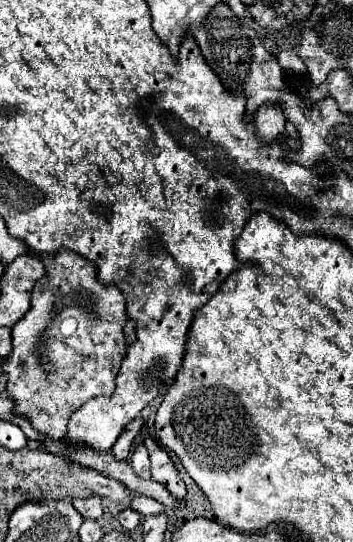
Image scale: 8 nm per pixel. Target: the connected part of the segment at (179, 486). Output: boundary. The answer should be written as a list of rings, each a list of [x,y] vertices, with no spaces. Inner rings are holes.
[[[144,437],[144,445],[150,453],[150,463],[152,463],[152,479],[158,483],[164,483],[166,489],[176,497],[176,499],[184,499],[186,495],[186,485],[178,475],[178,469],[174,467],[170,455],[150,437]]]

